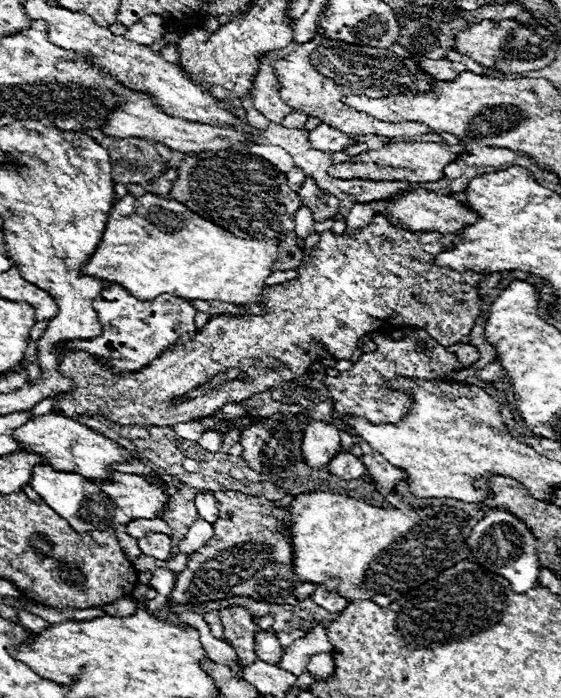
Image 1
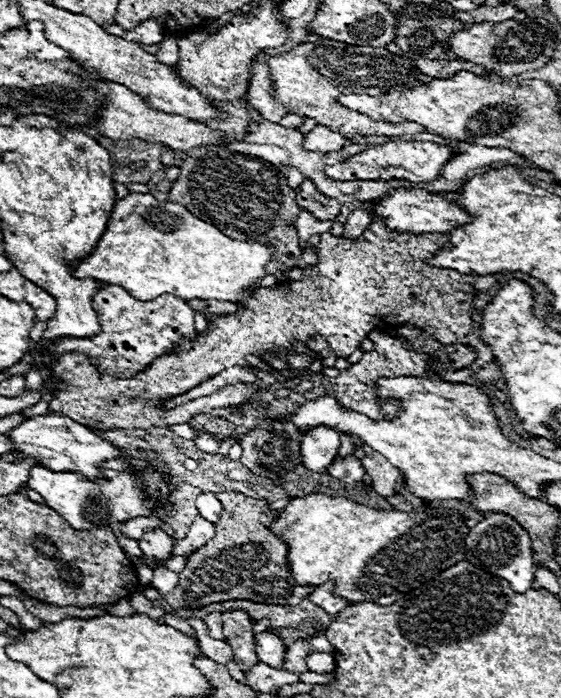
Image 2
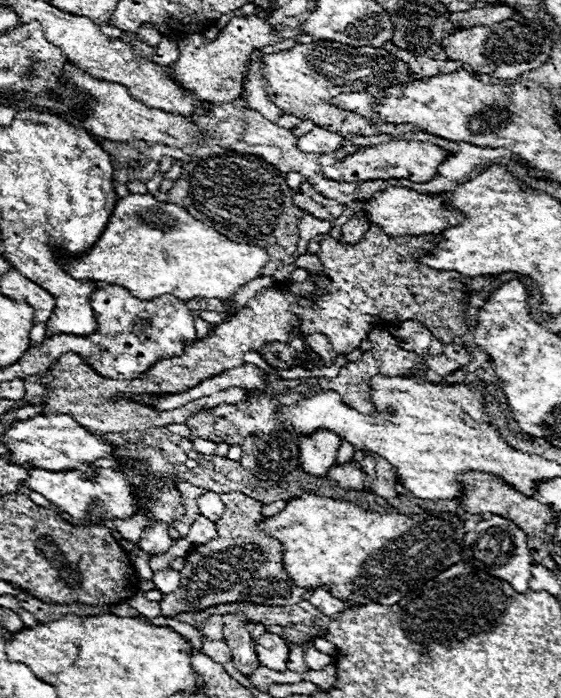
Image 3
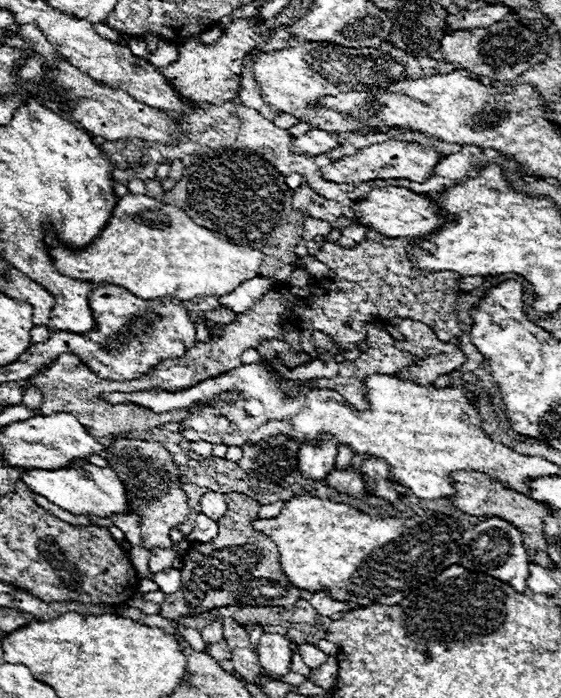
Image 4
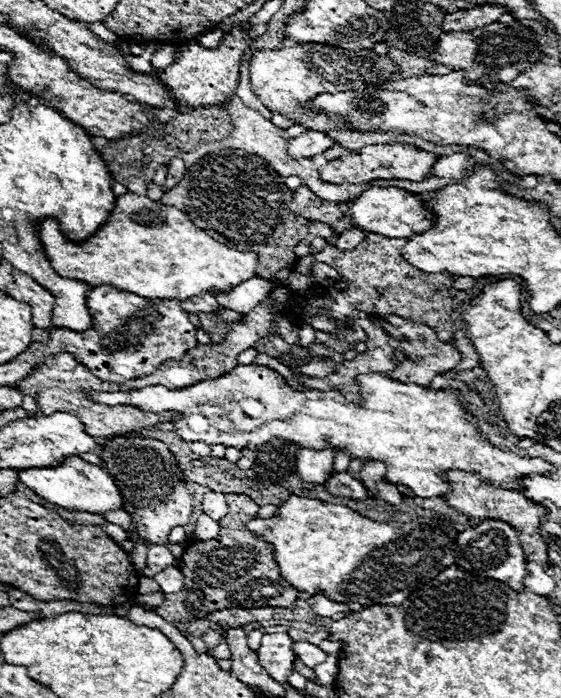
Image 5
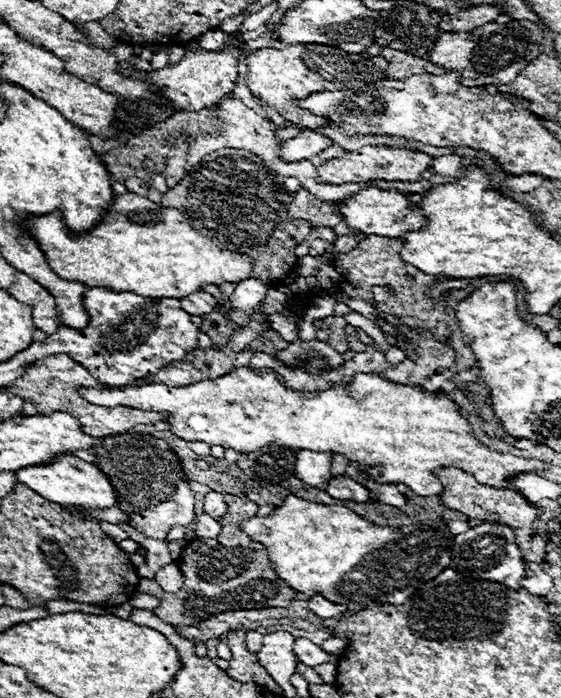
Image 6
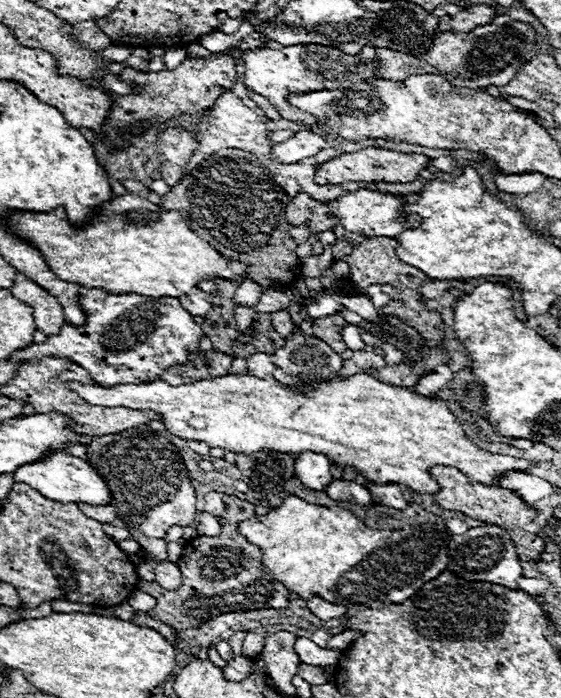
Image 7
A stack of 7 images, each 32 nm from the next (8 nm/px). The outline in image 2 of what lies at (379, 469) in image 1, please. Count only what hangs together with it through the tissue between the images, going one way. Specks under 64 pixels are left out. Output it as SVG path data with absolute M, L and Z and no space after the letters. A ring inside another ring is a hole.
M362 446L362 450L366 454L362 458L362 466L366 468L366 474L372 478L372 488L384 498L394 496L396 486L402 482L402 474L398 472L398 468L394 468L378 452L370 450L370 446Z

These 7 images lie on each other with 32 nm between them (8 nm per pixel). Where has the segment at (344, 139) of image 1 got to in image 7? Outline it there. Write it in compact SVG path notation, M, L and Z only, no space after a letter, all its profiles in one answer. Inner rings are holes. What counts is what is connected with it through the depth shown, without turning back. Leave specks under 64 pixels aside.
M302 130L302 132L296 132L292 138L276 144L272 154L278 162L292 164L292 162L300 162L304 158L310 158L324 148L326 148L326 138L324 136L314 134L310 130Z

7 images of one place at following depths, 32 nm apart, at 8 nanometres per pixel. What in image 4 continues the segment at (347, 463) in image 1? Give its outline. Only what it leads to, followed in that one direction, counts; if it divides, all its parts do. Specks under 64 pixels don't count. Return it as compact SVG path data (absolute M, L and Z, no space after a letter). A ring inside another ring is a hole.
M350 466L344 468L344 470L334 468L334 470L328 474L326 482L328 482L332 488L336 488L336 490L340 490L340 492L346 492L346 494L360 496L360 494L366 492L362 474L360 474L358 470L352 470Z

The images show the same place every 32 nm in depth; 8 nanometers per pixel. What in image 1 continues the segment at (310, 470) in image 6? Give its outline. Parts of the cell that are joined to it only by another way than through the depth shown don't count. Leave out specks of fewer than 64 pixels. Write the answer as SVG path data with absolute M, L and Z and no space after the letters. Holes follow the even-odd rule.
M310 422L304 428L302 454L312 468L322 468L340 452L338 428L330 422Z

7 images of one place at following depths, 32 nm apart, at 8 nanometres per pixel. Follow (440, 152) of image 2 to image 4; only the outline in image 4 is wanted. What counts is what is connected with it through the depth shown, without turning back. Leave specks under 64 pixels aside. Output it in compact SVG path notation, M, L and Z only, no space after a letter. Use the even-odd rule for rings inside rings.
M388 140L384 144L374 144L368 148L358 150L352 156L344 156L340 160L334 160L330 166L322 168L322 178L330 182L348 182L348 184L360 184L368 180L388 180L388 178L406 178L412 182L426 182L430 176L434 176L436 164L444 158L444 154L436 152L436 148L422 146L416 142L400 142L400 140Z

